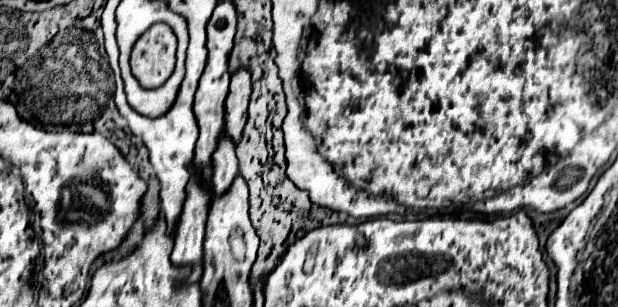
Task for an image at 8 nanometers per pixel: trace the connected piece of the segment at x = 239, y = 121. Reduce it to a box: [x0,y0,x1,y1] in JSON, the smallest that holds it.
[225,69,251,141]

